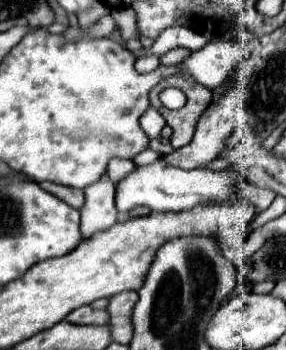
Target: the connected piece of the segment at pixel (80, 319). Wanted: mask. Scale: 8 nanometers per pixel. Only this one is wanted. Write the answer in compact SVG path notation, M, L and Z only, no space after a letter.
M84 306L84 308L76 308L74 312L70 312L64 320L72 324L80 324L80 326L102 326L108 322L108 312L92 310L90 306Z

